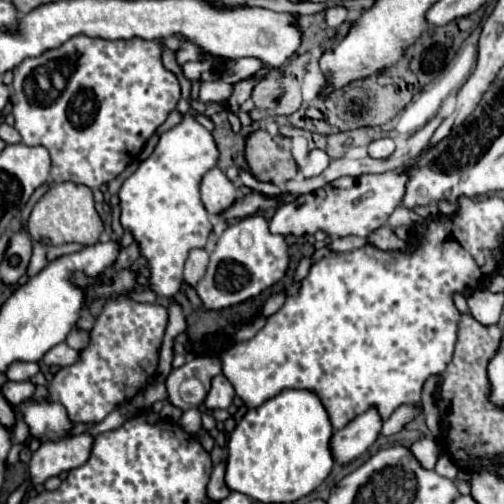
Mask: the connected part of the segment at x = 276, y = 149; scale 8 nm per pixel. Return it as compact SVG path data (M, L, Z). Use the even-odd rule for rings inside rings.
M264 130L254 132L246 140L246 160L258 182L284 184L298 174L290 154L290 138L270 136Z

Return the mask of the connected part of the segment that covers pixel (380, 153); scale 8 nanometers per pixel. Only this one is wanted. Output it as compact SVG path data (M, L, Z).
M392 138L374 140L374 142L368 146L368 154L370 154L372 158L388 158L394 150L396 150L396 146L394 146L394 140L392 140Z

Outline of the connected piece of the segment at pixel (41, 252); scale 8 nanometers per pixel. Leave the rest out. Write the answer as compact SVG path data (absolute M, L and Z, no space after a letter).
M34 242L34 252L32 252L32 260L28 266L28 276L36 276L46 264L48 264L48 256L46 256L46 246L40 242Z

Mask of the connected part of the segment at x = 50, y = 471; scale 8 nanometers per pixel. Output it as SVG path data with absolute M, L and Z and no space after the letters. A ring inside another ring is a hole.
M78 434L58 442L44 442L30 460L32 484L44 484L48 478L82 466L90 458L90 446L94 444L92 434Z

